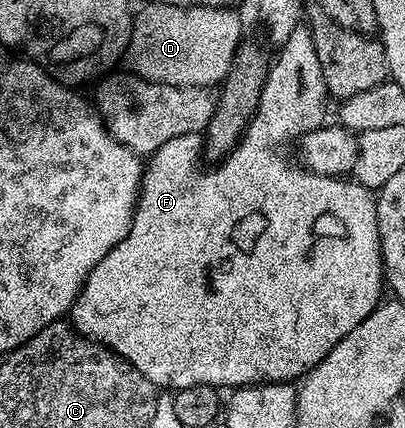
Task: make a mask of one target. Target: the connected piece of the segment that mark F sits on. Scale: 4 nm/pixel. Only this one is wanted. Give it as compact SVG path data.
M299 25L294 32L287 38L284 46L281 48L282 53L271 62L270 72L266 78L266 84L262 87L262 96L258 102L258 112L254 114L254 118L250 120L250 124L246 126L246 132L242 135L238 146L234 148L231 155L227 155L221 160L211 171L201 171L198 168L198 155L203 154L204 139L201 134L193 135L192 133L184 133L184 137L172 137L172 141L164 141L164 145L160 145L160 149L149 156L148 162L145 164L142 172L142 190L138 192L138 207L134 210L134 220L130 226L130 232L124 237L124 241L120 241L120 245L116 245L108 253L108 257L104 257L104 261L100 261L100 265L96 265L92 269L92 273L86 278L85 285L82 286L82 292L78 294L78 300L75 301L73 307L68 312L69 322L73 328L81 335L85 335L89 339L94 339L98 343L110 348L121 359L127 359L133 366L136 367L148 379L154 383L158 389L177 389L180 387L191 387L192 385L204 385L216 387L219 389L237 389L240 387L257 387L263 383L289 383L301 380L309 375L310 370L316 365L320 365L320 361L324 361L324 357L328 357L328 353L332 353L332 349L340 341L344 341L344 337L348 337L348 333L352 333L352 329L356 329L356 325L360 325L360 321L364 321L364 317L368 317L378 308L378 304L383 302L382 287L384 291L384 264L382 262L382 246L380 245L380 229L378 228L378 205L375 196L372 194L371 188L361 185L353 185L349 187L346 184L347 180L342 177L332 175L317 175L315 171L311 171L301 165L289 163L286 158L289 157L290 151L292 155L292 147L295 140L306 134L308 125L318 125L323 122L322 119L326 115L326 99L328 100L328 92L324 85L324 77L320 69L320 57L316 57L316 45L310 36L310 28L306 25Z

